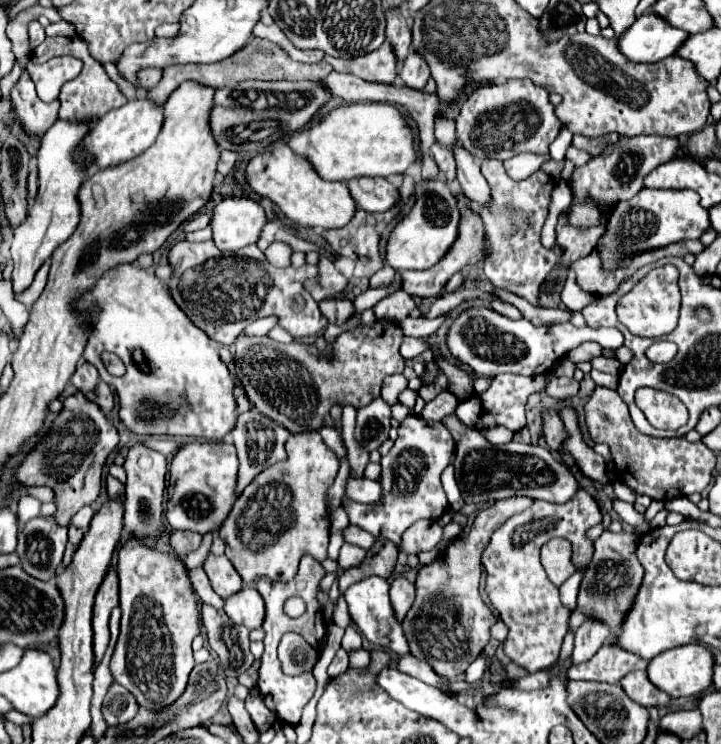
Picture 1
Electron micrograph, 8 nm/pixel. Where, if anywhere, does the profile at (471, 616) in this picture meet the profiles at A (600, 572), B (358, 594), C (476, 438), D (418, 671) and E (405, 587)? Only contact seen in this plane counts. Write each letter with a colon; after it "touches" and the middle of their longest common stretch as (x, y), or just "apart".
A: apart
B: touches (405, 637)
C: touches (510, 497)
D: touches (430, 665)
E: touches (413, 602)

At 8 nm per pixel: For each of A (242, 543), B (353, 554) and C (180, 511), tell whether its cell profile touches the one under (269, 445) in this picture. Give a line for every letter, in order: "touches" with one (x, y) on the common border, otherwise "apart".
A: touches (269, 465)
B: apart
C: touches (238, 464)

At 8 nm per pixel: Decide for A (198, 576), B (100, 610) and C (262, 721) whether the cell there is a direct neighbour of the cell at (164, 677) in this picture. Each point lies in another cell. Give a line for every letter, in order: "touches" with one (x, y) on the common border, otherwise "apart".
A: touches (190, 582)
B: touches (118, 585)
C: apart

